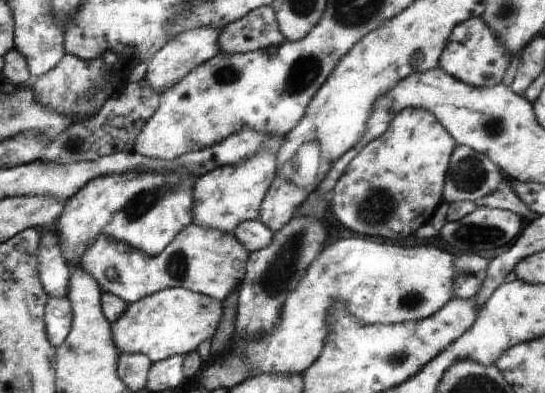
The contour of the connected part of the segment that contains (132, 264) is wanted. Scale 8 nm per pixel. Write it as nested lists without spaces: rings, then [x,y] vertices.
[[[192,222],[158,256],[100,235],[87,246],[77,266],[96,279],[103,293],[112,293],[128,305],[174,287],[184,287],[222,302],[242,284],[248,260],[250,252],[233,233]]]

